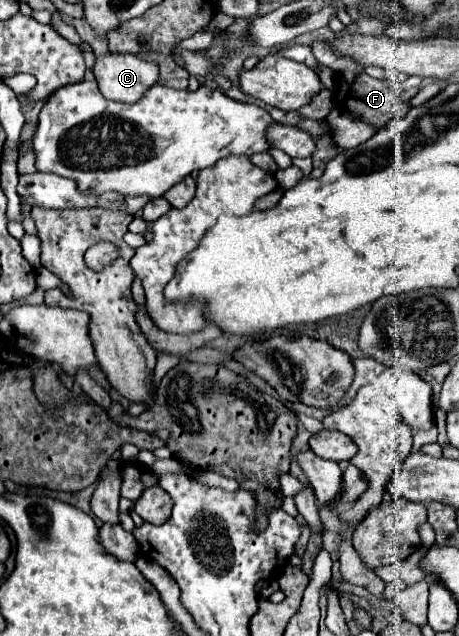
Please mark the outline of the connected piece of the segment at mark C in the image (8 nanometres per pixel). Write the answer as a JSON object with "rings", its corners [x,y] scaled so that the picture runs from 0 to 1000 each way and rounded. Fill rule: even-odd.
{"rings":[[[246,83],[216,90],[207,96],[203,115],[207,115],[207,124],[216,131],[220,146],[233,156],[264,159],[264,162],[298,162],[316,149],[316,143],[342,131],[342,121],[346,121],[346,108],[338,99],[312,96],[298,86],[246,86]]]}

